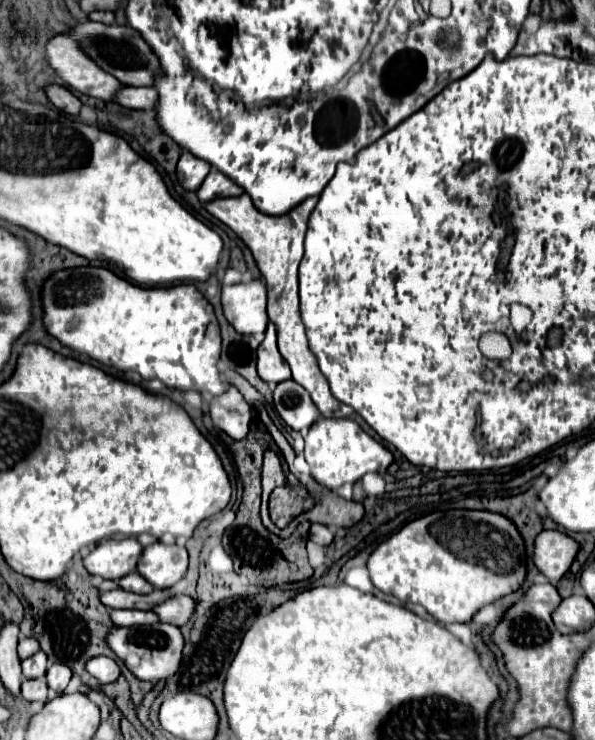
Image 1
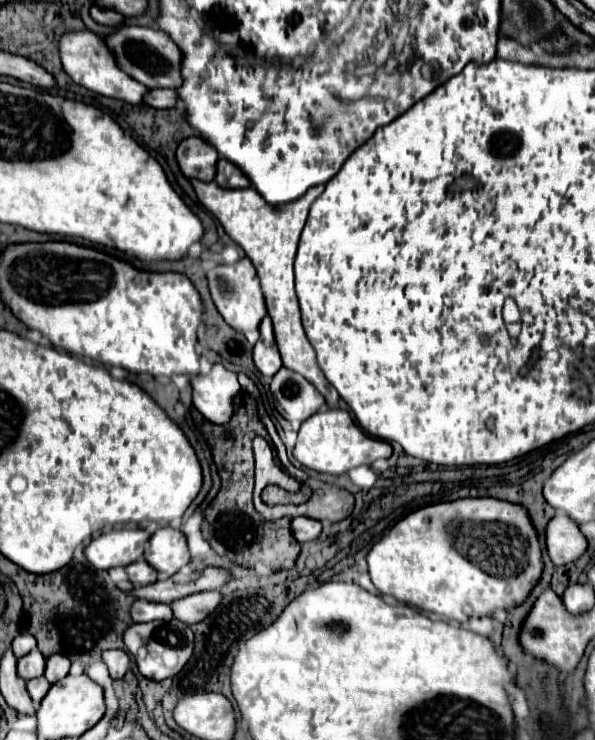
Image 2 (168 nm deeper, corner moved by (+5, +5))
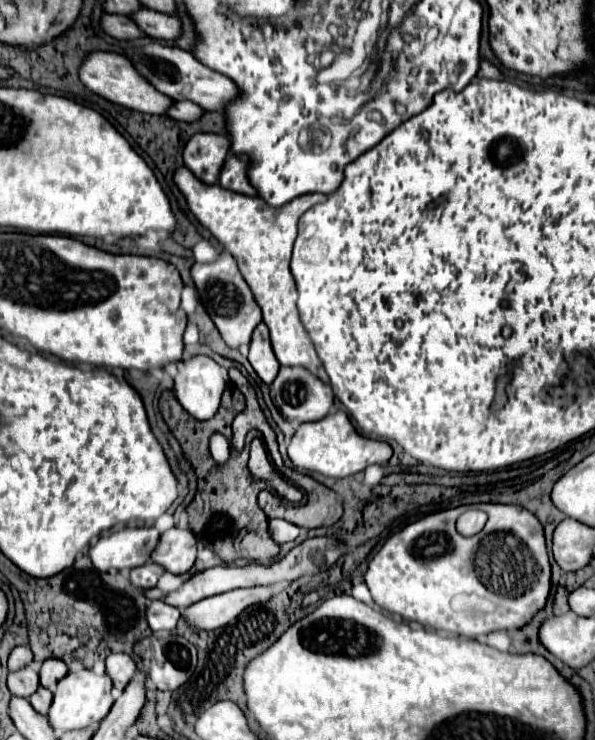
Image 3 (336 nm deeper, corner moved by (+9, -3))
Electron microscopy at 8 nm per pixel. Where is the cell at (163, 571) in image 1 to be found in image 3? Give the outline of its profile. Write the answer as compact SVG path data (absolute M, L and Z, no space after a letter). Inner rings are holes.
M170 528L162 532L150 560L172 574L188 572L196 560L196 538L192 530Z

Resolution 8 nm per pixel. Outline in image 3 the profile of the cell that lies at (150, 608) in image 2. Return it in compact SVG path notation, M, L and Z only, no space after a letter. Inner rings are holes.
M154 600L146 610L146 620L152 632L172 632L180 620L180 612L174 606L166 606L162 600Z

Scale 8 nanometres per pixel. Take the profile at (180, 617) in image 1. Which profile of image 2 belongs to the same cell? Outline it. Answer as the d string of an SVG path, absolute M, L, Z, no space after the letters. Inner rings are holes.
M214 590L214 592L198 592L186 598L180 598L176 602L172 602L172 612L174 618L186 622L186 624L194 624L194 622L202 622L202 618L208 618L208 614L212 614L216 610L216 606L222 602L224 594Z

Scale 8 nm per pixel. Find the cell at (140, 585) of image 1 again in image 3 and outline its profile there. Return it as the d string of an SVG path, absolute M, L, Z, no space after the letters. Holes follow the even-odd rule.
M146 562L146 566L138 566L130 572L130 582L138 588L154 588L158 578L164 574L162 566L158 564L152 564L152 562Z

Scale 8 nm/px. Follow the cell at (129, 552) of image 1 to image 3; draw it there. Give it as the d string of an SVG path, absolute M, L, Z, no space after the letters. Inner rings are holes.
M124 528L110 536L100 538L90 548L90 560L96 570L108 572L112 568L136 568L148 562L150 552L158 544L160 532L150 528Z

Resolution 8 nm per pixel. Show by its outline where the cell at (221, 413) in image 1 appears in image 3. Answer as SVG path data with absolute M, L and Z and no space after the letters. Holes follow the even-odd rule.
M194 356L190 360L178 362L178 376L174 380L174 394L190 416L194 416L196 420L210 420L218 414L222 394L228 388L228 384L230 384L230 378L228 378L226 368L218 366L208 356Z

